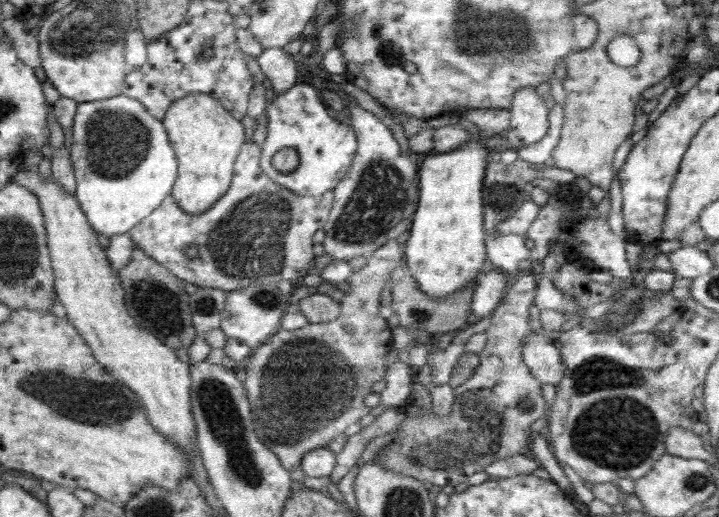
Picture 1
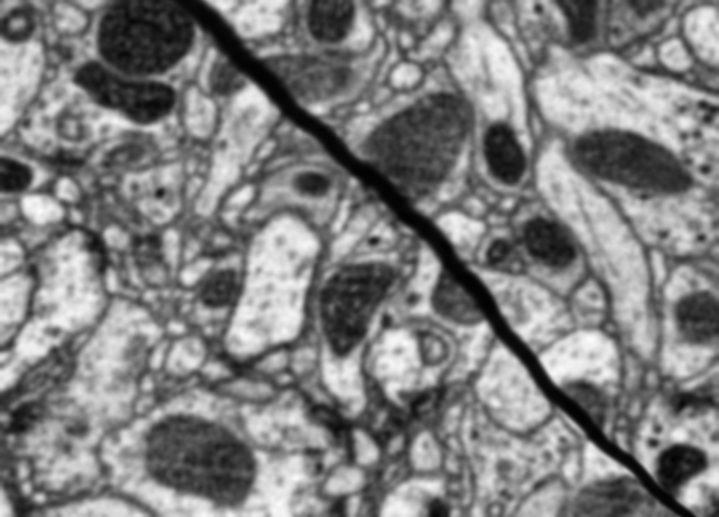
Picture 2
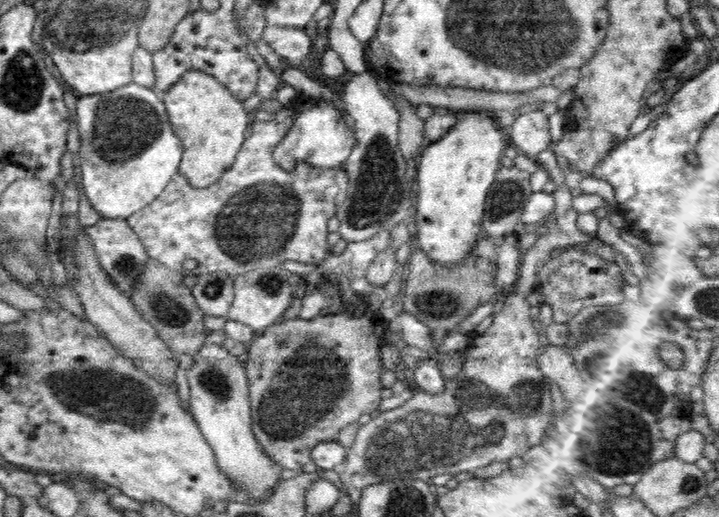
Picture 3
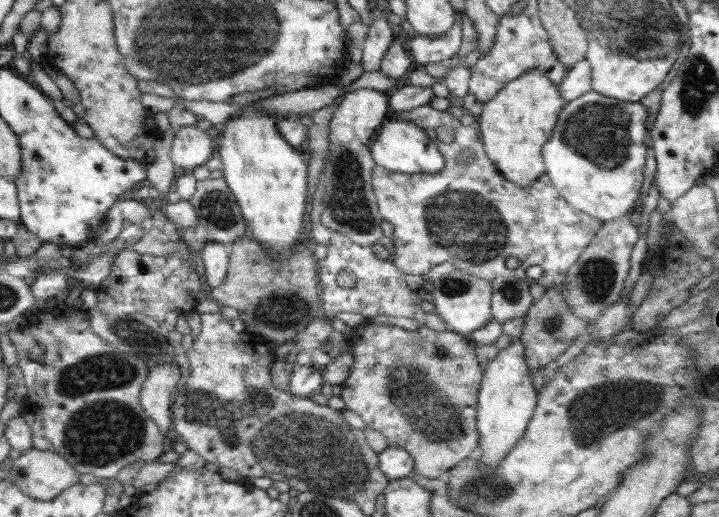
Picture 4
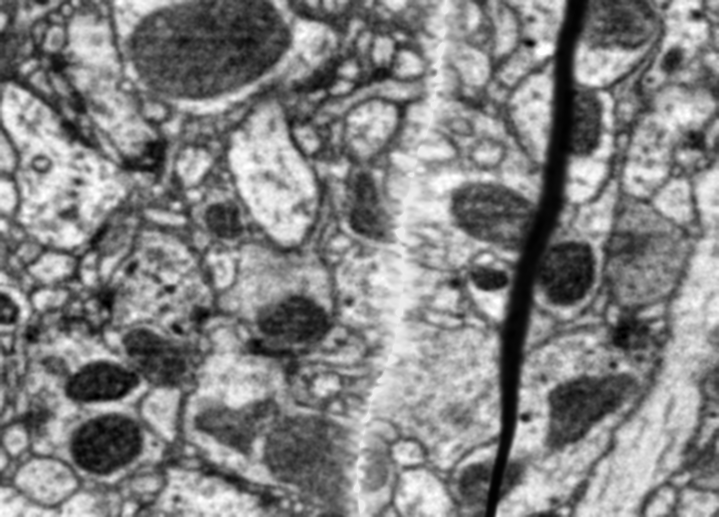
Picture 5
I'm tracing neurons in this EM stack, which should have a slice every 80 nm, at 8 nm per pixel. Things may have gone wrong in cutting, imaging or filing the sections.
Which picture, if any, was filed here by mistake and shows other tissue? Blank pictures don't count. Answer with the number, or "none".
none

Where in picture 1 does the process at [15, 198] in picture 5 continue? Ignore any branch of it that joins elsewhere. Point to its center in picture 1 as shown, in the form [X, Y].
[715, 220]

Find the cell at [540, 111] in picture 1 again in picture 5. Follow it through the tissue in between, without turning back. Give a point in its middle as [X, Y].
[195, 161]

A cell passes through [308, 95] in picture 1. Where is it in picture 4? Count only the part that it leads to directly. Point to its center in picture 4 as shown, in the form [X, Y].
[402, 147]

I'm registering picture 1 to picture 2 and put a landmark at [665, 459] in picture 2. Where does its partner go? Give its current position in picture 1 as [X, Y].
[22, 107]

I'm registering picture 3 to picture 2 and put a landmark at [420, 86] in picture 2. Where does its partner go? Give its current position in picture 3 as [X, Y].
[310, 446]

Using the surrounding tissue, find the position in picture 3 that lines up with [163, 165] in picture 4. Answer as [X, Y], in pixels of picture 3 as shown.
[560, 157]

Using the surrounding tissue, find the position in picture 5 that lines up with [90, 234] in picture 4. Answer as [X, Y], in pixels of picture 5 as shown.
[95, 244]

